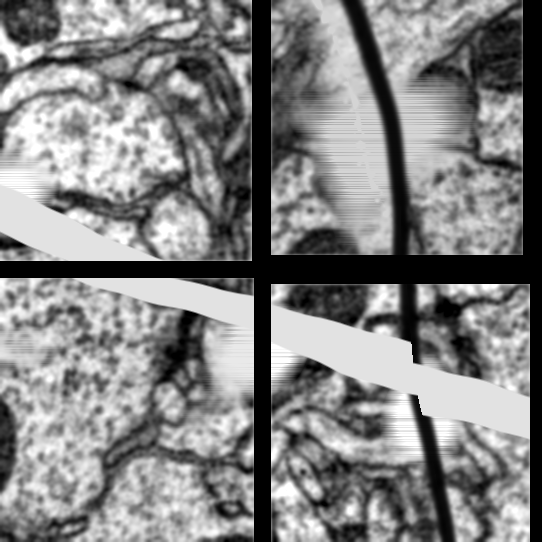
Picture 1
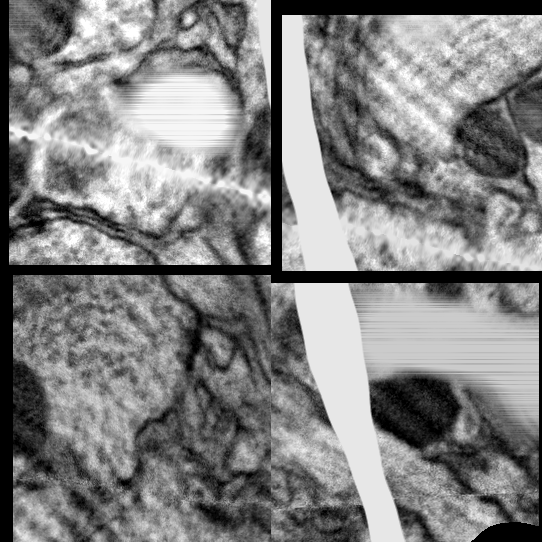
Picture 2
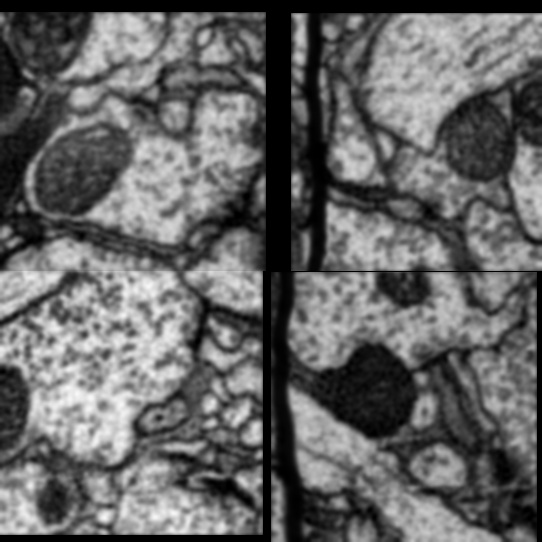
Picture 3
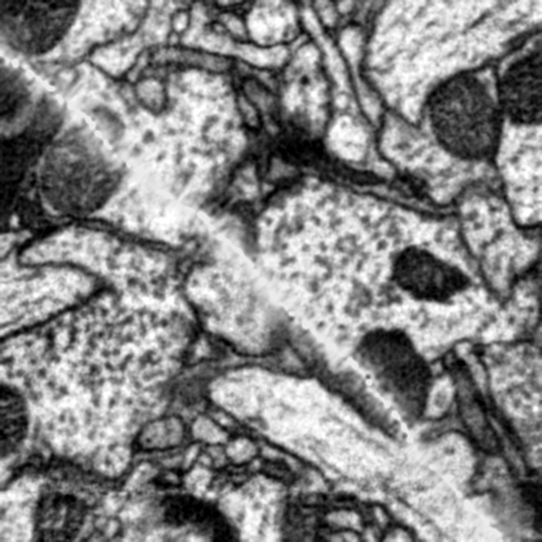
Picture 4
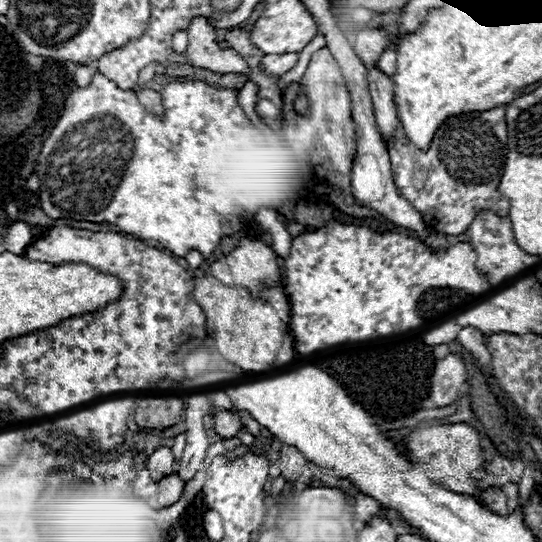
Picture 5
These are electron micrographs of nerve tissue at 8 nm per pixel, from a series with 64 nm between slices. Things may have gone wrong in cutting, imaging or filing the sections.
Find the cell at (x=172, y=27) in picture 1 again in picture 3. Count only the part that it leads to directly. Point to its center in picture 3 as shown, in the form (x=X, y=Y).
(x=217, y=53)

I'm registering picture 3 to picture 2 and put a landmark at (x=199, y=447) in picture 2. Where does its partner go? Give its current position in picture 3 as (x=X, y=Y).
(x=211, y=424)

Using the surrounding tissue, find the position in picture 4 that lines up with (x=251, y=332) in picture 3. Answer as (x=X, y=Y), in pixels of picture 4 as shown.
(x=243, y=347)

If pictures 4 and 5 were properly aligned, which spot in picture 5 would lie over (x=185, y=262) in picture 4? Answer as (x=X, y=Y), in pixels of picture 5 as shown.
(x=191, y=264)

